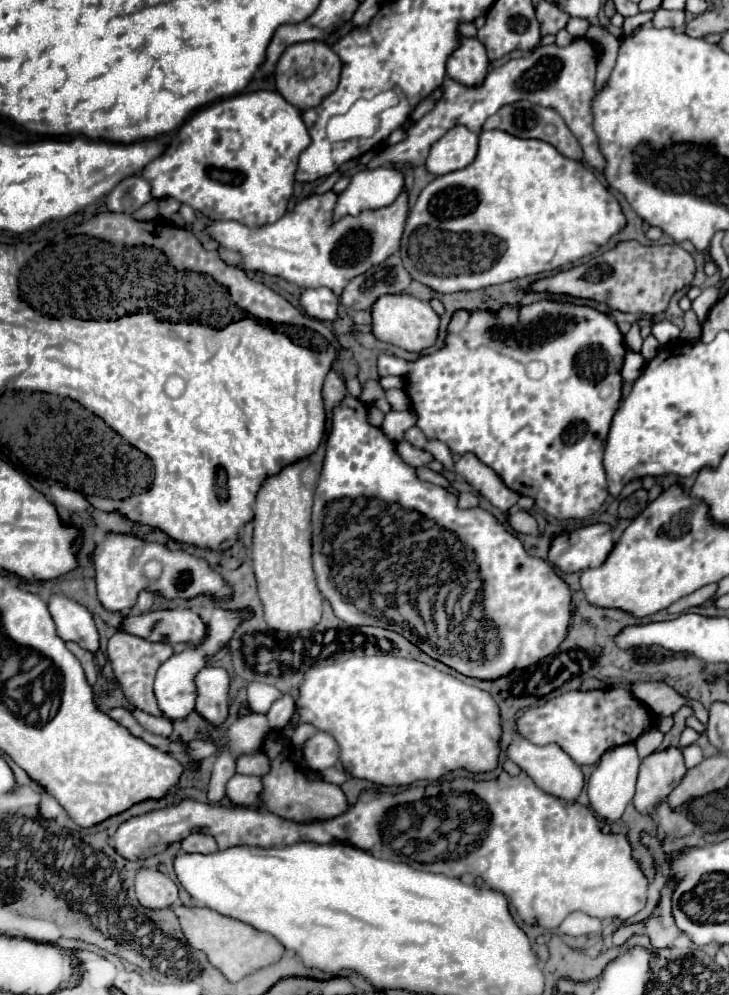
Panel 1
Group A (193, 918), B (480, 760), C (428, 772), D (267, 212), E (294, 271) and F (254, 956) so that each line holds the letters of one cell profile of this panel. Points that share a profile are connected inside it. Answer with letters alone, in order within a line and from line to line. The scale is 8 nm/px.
A F
B C
D
E

